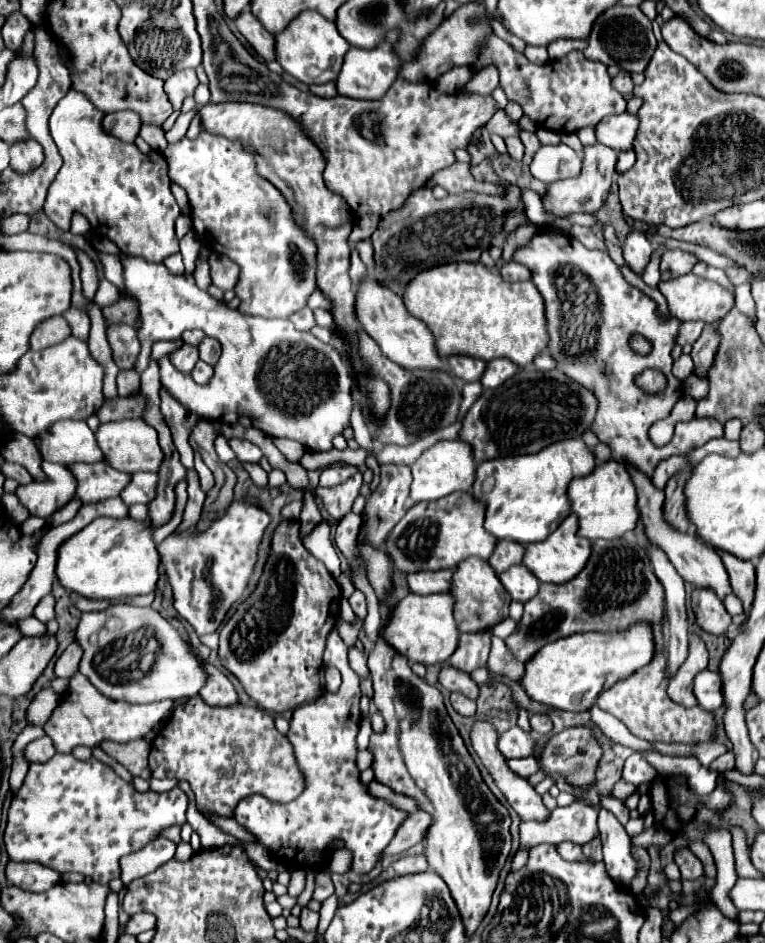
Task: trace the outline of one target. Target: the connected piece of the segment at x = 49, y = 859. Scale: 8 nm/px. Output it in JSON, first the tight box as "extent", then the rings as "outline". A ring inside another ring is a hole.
{"extent":[5,754,187,884],"outline":[[[55,754],[45,764],[29,766],[25,782],[9,808],[5,846],[11,860],[39,862],[55,868],[57,872],[79,872],[99,884],[107,884],[111,878],[119,878],[121,856],[141,850],[157,838],[159,830],[173,824],[185,824],[185,810],[187,794],[181,788],[173,788],[169,792],[137,792],[131,784],[121,780],[113,768],[97,758],[81,762],[73,754]]]}

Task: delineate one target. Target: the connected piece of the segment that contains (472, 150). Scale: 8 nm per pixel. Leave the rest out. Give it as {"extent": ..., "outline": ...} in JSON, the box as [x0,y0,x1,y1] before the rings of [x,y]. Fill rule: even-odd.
{"extent":[467,128,495,166],"outline":[[[479,128],[479,132],[475,132],[475,136],[471,136],[471,144],[467,146],[467,152],[471,156],[471,166],[487,162],[495,156],[495,146],[491,144],[485,128]]]}

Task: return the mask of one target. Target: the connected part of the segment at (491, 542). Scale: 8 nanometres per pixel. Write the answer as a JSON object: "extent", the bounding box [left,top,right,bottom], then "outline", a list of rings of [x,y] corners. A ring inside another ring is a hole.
{"extent":[387,492,497,572],"outline":[[[453,492],[443,500],[419,502],[407,508],[407,514],[397,522],[397,526],[387,536],[387,552],[399,572],[421,572],[455,568],[461,560],[469,556],[479,556],[487,560],[497,544],[497,540],[483,528],[485,504],[475,500],[471,492]]]}

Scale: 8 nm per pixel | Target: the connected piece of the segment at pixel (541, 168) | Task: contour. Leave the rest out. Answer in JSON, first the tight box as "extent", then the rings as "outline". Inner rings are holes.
{"extent":[531,144,581,184],"outline":[[[565,144],[541,146],[531,162],[531,174],[545,184],[573,178],[579,172],[581,172],[581,156]]]}

